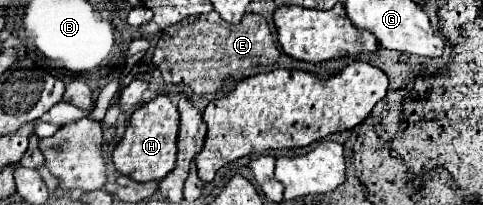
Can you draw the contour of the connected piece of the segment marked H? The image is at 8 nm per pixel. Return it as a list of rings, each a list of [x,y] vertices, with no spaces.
[[[162,94],[154,100],[150,100],[148,104],[144,104],[142,108],[138,108],[132,114],[132,120],[126,128],[124,138],[120,140],[120,144],[116,146],[116,150],[112,154],[116,170],[124,176],[134,178],[136,182],[148,182],[148,180],[160,182],[162,178],[166,178],[166,174],[172,172],[176,166],[178,124],[180,124],[180,116],[170,100],[170,96]]]

